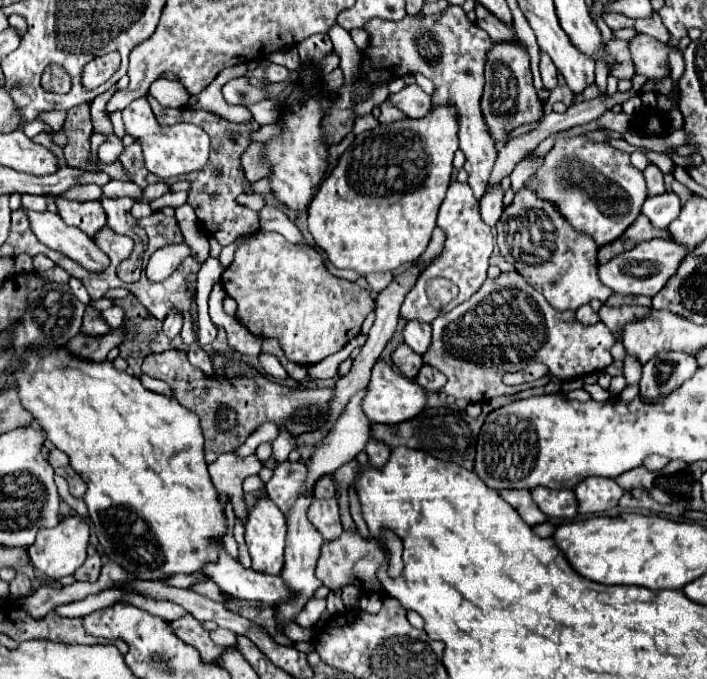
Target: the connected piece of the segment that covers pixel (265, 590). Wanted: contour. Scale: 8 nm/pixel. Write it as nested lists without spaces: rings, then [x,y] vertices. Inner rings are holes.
[[[220,548],[218,562],[204,566],[204,572],[220,586],[224,594],[232,598],[258,600],[270,606],[292,598],[292,590],[288,590],[286,582],[280,576],[256,574],[250,568],[246,570],[238,560],[230,558],[224,548]]]

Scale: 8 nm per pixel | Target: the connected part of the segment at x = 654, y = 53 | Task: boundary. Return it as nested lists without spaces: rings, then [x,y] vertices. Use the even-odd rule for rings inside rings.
[[[640,34],[634,40],[630,40],[630,50],[632,50],[632,62],[636,66],[636,74],[644,74],[652,80],[662,80],[670,76],[668,44],[662,44],[650,36]]]

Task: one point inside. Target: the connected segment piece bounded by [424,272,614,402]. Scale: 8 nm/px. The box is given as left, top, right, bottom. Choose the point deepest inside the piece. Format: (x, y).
(507, 324)

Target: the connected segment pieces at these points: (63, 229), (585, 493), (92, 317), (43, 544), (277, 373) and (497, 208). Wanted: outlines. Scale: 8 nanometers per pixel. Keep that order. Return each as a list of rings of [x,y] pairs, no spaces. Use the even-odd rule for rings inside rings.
[[[24,210],[30,218],[32,232],[36,238],[48,248],[66,254],[70,260],[78,262],[82,268],[90,272],[104,272],[110,264],[108,256],[96,246],[92,238],[88,238],[82,230],[74,226],[66,226],[58,214],[44,212],[36,214],[32,210]]]
[[[592,476],[580,482],[580,486],[574,488],[574,494],[578,498],[580,514],[596,514],[618,506],[618,500],[622,498],[624,490],[612,478]]]
[[[86,308],[86,314],[84,314],[84,322],[82,322],[82,328],[80,328],[82,334],[86,336],[104,336],[108,334],[108,324],[102,320],[100,312],[94,310],[94,308]]]
[[[68,514],[54,528],[40,528],[40,532],[36,536],[36,542],[28,548],[28,556],[30,556],[32,564],[34,564],[34,568],[42,570],[50,578],[70,576],[86,560],[88,538],[90,538],[88,522],[84,518],[80,518],[80,516],[76,516],[76,514]]]
[[[260,354],[260,364],[262,364],[262,368],[266,370],[266,374],[268,376],[272,376],[272,378],[276,378],[276,380],[284,380],[288,374],[286,374],[286,370],[280,366],[280,362],[278,362],[278,358],[276,356],[270,356],[270,354]]]
[[[496,186],[496,190],[488,190],[480,200],[480,216],[482,220],[494,228],[502,216],[502,190]]]

